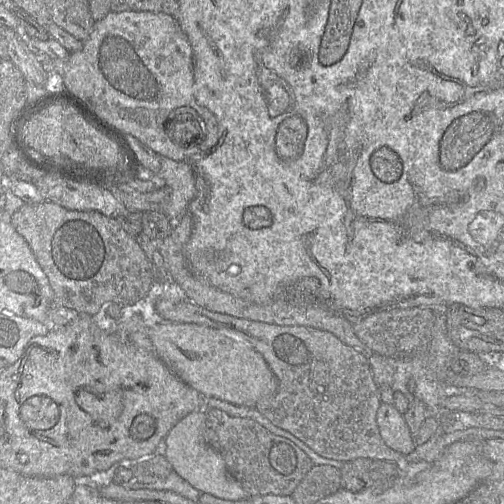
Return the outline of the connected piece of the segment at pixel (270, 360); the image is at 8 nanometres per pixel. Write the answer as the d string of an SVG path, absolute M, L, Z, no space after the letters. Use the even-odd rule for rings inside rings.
M159 298L155 303L155 309L158 315L168 322L200 324L216 329L227 327L245 337L251 347L264 357L278 382L276 392L260 399L255 408L274 425L298 437L320 456L342 462L372 459L402 465L406 461L404 455L389 448L380 435L377 412L382 402L379 385L375 382L369 363L369 354L354 349L325 330L307 326L282 326L238 318L205 309L190 299L173 302Z

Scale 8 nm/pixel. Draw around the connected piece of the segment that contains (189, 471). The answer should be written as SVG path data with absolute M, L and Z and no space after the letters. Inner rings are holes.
M205 405L203 409L191 412L171 429L164 440L164 455L173 470L201 493L230 501L249 499L250 495L228 473L223 456L204 441L207 411L204 408Z

